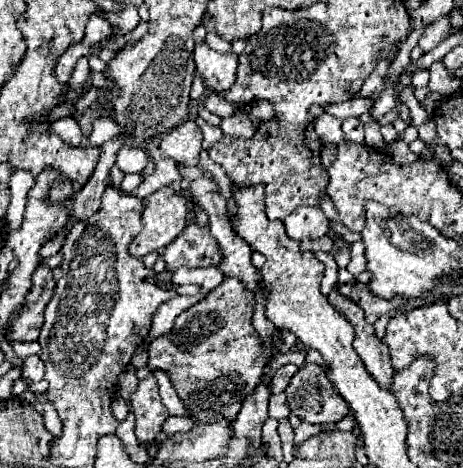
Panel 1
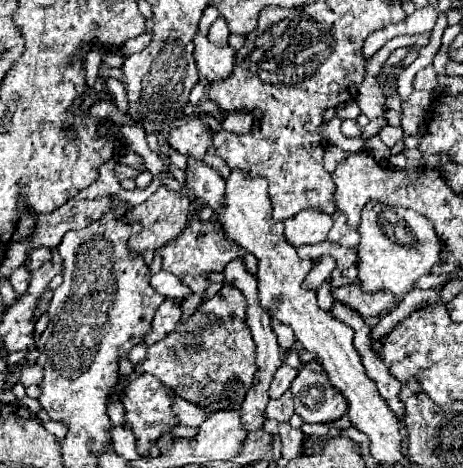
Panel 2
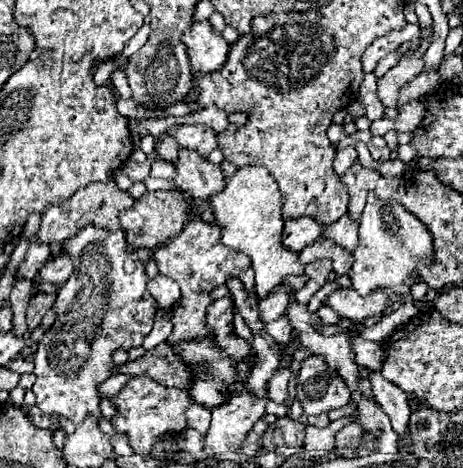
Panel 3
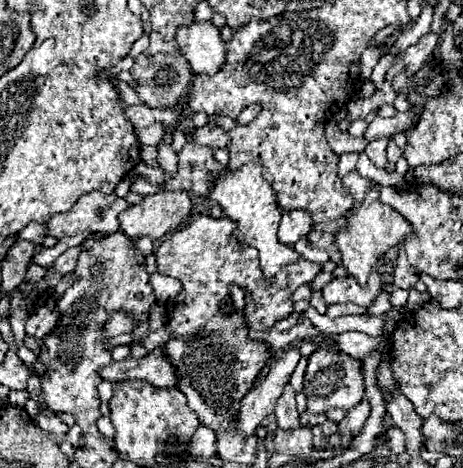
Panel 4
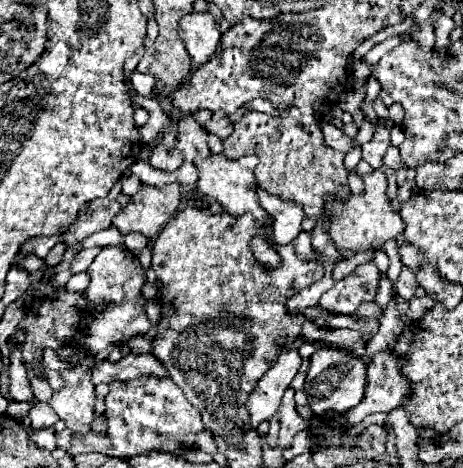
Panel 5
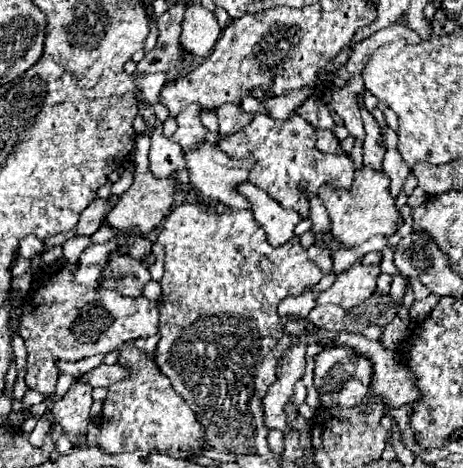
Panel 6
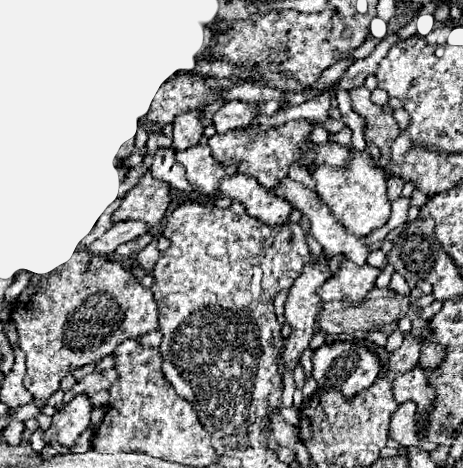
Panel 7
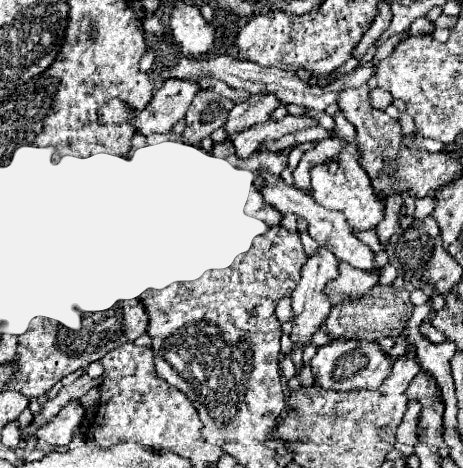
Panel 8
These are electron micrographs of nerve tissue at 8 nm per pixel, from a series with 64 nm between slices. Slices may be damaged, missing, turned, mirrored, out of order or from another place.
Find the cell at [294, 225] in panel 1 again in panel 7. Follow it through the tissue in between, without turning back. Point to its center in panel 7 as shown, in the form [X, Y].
[261, 204]

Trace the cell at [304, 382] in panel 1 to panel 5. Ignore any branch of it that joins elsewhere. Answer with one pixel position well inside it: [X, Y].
[336, 383]

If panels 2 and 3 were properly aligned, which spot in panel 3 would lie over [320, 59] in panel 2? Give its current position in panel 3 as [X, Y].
[323, 64]

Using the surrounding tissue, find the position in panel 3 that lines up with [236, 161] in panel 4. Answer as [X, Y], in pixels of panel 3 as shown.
[235, 158]

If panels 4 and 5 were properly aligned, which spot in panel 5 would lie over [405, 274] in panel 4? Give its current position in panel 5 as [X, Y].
[406, 277]

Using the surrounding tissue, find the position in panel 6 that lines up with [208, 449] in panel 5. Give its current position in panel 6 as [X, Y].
[208, 453]

